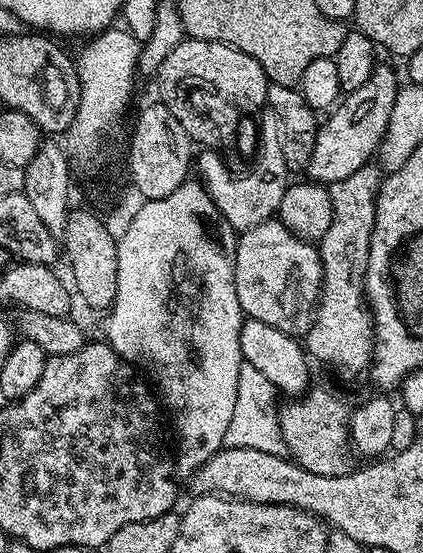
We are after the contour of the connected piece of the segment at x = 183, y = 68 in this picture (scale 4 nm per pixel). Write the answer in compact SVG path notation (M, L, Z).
M186 39L166 55L166 63L158 70L154 78L156 89L160 92L159 100L166 106L170 112L179 114L180 108L185 108L186 91L191 90L192 84L196 81L269 81L268 76L262 71L258 59L250 59L242 51L238 51L229 45L223 45L217 41L197 41L195 39Z

